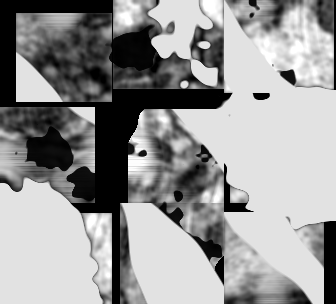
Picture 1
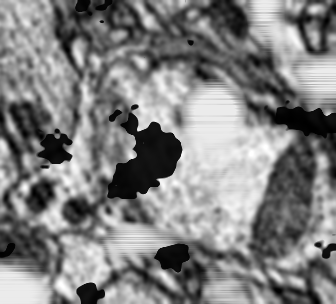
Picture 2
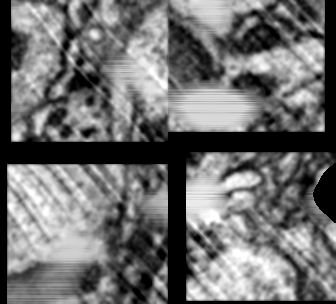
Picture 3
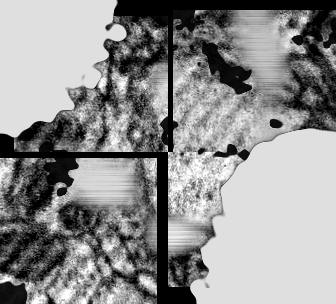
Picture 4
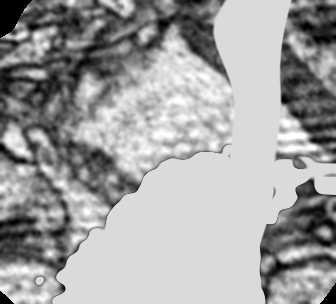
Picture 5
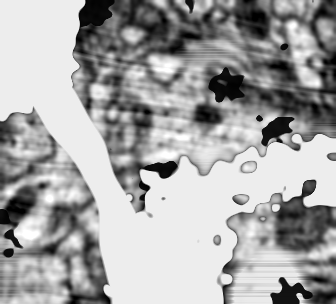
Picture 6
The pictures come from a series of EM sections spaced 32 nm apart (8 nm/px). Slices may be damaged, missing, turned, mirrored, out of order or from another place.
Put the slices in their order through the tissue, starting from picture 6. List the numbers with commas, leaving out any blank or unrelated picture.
6, 2, 5, 4, 3, 1

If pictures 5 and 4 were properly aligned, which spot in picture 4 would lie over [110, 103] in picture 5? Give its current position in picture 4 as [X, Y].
[184, 100]

